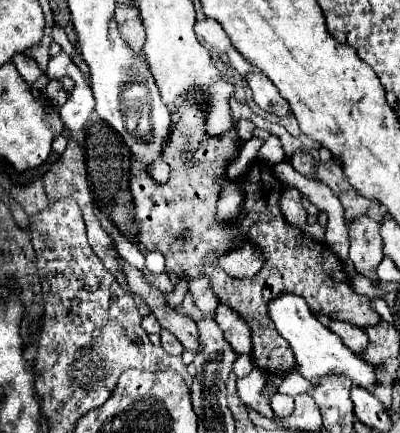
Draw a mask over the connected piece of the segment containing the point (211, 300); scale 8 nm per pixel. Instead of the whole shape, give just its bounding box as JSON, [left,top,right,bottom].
[188,275,220,313]

